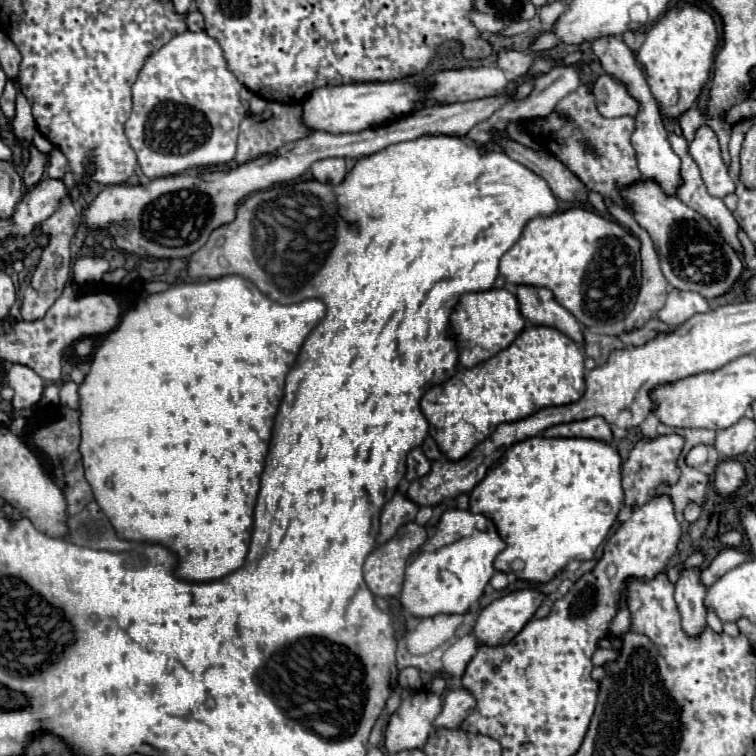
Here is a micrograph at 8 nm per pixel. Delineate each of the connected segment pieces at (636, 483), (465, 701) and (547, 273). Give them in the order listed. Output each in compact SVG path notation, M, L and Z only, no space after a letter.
M666 434L666 436L656 436L656 438L642 438L638 444L632 448L628 460L624 462L622 468L622 488L626 494L626 504L648 500L648 496L656 490L660 484L670 484L670 480L680 478L680 468L678 468L678 458L684 448L684 436L680 434Z
M464 688L448 692L448 696L444 698L444 706L440 716L434 720L434 730L440 728L458 728L462 724L462 720L474 710L476 702L472 698L470 692L466 692Z
M574 206L564 212L532 218L518 242L500 258L500 274L510 284L530 284L552 290L556 302L570 310L576 320L588 328L616 324L632 310L636 292L640 290L640 240L618 222Z

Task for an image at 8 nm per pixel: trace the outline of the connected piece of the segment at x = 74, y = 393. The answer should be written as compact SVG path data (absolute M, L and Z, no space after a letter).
M70 380L60 388L60 404L68 408L78 408L78 384Z

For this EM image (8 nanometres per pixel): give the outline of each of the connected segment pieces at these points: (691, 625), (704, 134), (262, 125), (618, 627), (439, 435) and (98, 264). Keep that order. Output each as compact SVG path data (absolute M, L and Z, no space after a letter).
M686 570L676 582L676 604L682 616L682 628L688 636L700 636L700 632L708 626L704 608L706 588L698 582L698 578L698 570Z
M700 126L696 138L688 144L688 152L702 172L702 180L712 196L724 198L734 192L734 182L720 158L720 146L714 130L710 126Z
M268 102L266 110L260 114L248 114L242 120L240 126L240 138L238 138L238 150L234 160L238 164L244 164L252 158L264 156L264 154L272 154L278 148L282 148L284 144L292 142L292 140L300 140L304 136L312 134L312 130L304 124L302 120L302 106L300 104L280 104L280 102Z
M620 606L616 618L612 620L610 624L610 634L612 636L624 636L632 626L632 616L630 616L630 610L626 606Z
M526 326L506 350L500 350L488 362L482 362L468 370L458 370L444 384L432 386L422 396L420 406L426 420L430 422L430 436L436 440L440 450L450 460L460 460L468 452L472 452L472 448L476 448L480 440L486 440L496 430L498 424L522 420L524 416L530 416L540 408L576 402L582 394L584 394L584 354L580 346L556 328Z
M78 258L74 264L74 280L78 284L100 282L102 276L110 272L110 264L106 258Z

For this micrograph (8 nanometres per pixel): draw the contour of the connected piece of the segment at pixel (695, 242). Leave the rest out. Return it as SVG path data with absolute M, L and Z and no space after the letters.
M640 178L628 186L622 186L620 196L634 220L650 234L660 258L662 274L674 288L692 290L700 292L704 298L714 298L724 294L738 280L744 270L738 252L726 244L720 232L716 232L716 228L712 228L700 212L688 208L676 194L668 196L656 180Z

